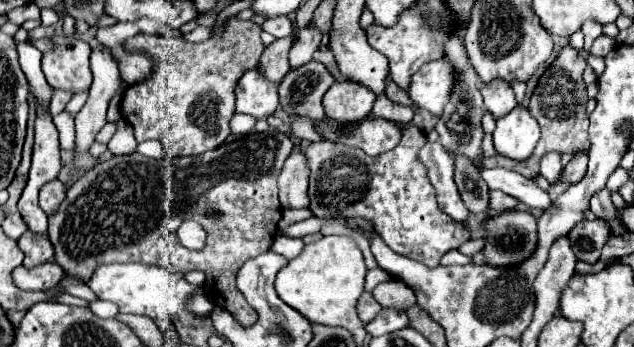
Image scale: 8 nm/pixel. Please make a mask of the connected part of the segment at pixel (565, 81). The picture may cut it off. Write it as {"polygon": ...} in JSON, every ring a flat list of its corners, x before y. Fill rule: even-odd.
{"polygon":[[571,44,563,46,559,56,547,66,543,76,537,82,537,88,533,90,533,96,529,100,529,112,535,116,535,120,541,126,541,140,525,162,515,162,505,156,493,156,485,158,483,166,485,168,507,168,507,170,517,170,525,178,535,178,539,174,539,160,547,152,557,152,557,154,574,154,579,151,588,151,590,142,587,140,587,128,589,128,589,116,585,112,587,106,587,92,585,92,585,82,583,82,583,70,585,70,585,56,575,50]]}

